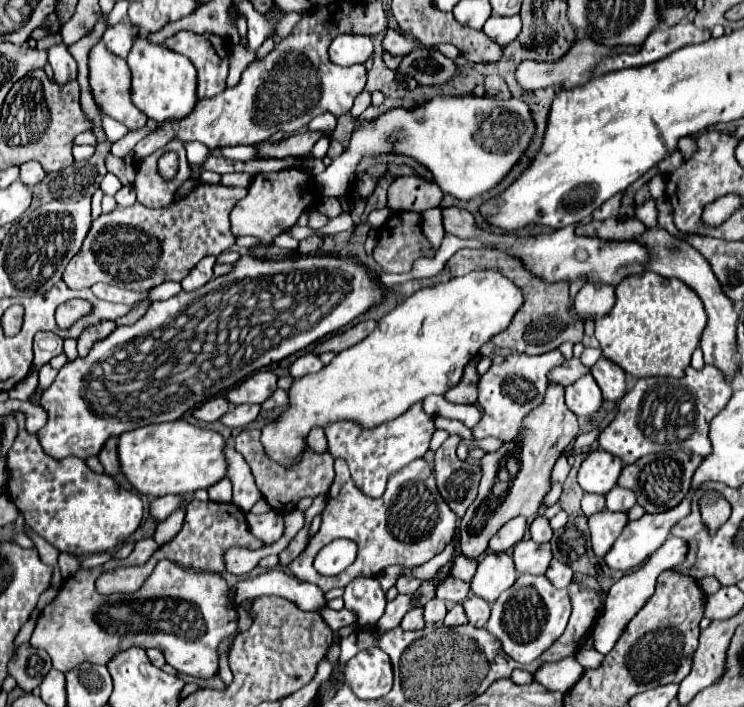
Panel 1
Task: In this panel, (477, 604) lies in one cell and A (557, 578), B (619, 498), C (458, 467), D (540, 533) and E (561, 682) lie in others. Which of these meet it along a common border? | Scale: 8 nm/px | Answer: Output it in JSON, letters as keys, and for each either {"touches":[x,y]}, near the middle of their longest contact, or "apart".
{"A":"apart","B":"apart","C":"apart","D":"apart","E":"apart"}

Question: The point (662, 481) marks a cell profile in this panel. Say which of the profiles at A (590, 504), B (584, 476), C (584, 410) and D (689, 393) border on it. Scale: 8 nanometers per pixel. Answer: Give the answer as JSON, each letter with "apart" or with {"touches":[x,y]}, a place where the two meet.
{"A":"apart","B":{"touches":[619,475]},"C":"apart","D":{"touches":[664,451]}}

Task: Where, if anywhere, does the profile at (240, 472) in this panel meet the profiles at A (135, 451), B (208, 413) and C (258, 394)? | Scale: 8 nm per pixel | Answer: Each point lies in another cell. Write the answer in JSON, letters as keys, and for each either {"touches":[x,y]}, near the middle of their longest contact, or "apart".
{"A":{"touches":[226,459]},"B":"apart","C":"apart"}

